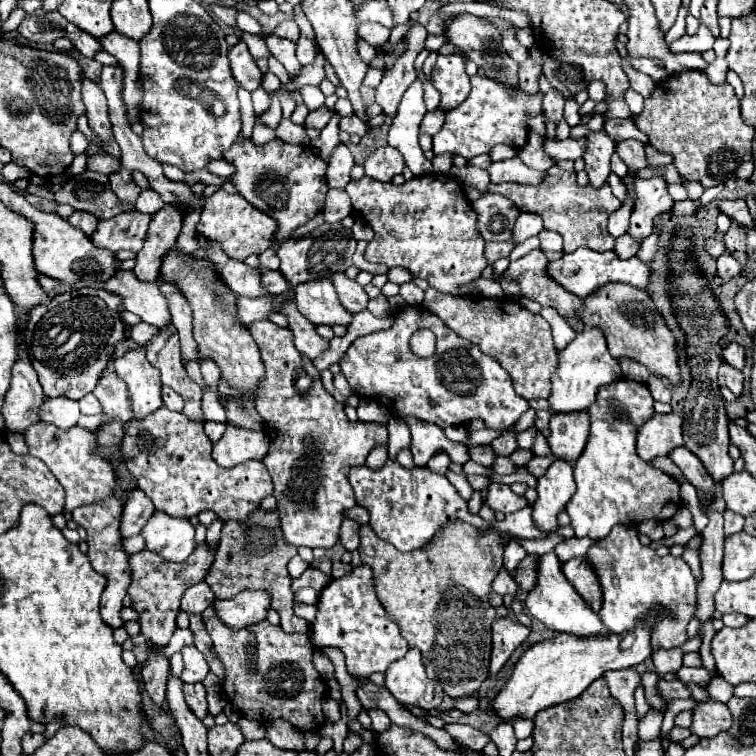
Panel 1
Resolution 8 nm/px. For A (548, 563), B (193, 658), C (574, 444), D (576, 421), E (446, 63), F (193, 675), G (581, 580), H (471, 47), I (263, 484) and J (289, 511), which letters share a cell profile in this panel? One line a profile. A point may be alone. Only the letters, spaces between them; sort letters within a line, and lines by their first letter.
A
B F
C D
E
G
H
I
J

